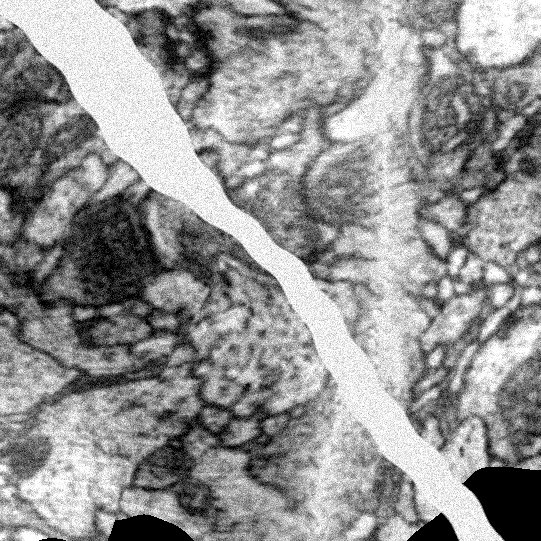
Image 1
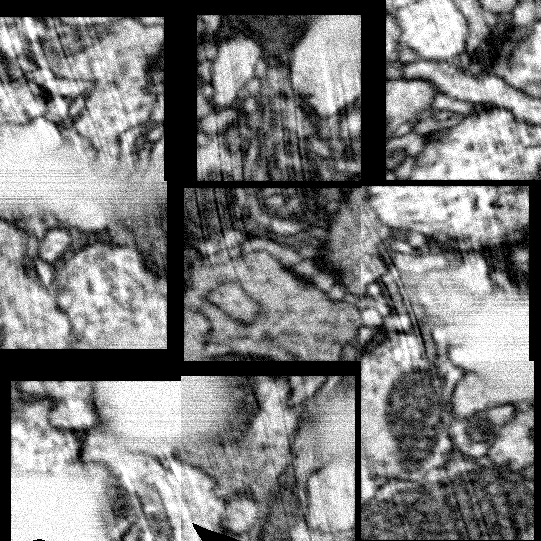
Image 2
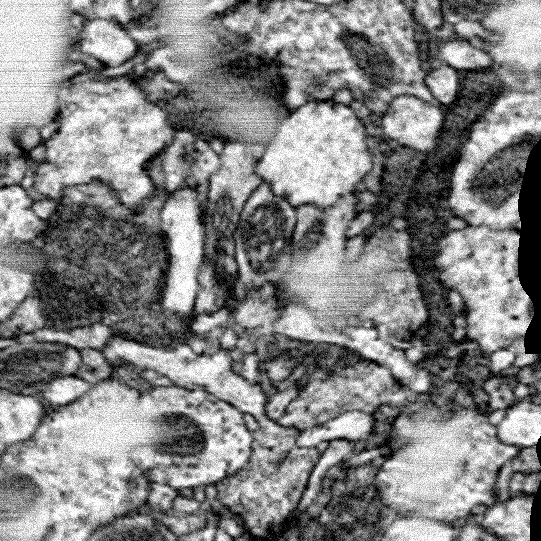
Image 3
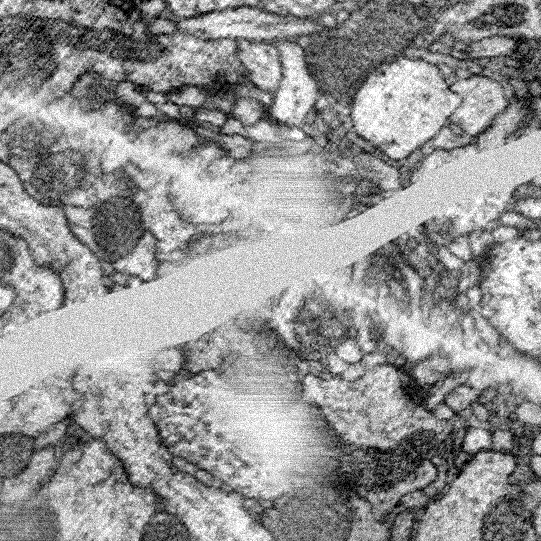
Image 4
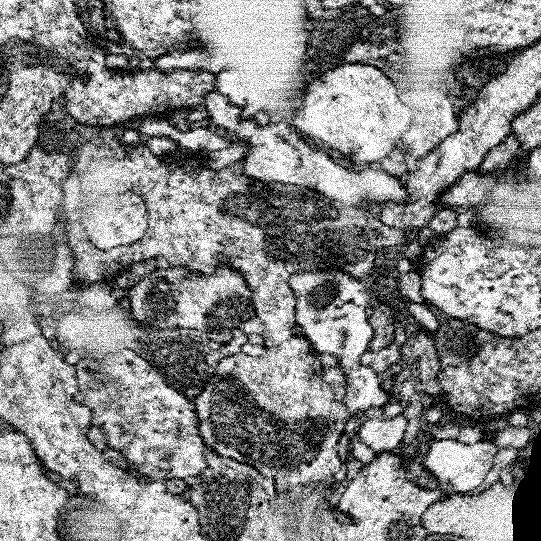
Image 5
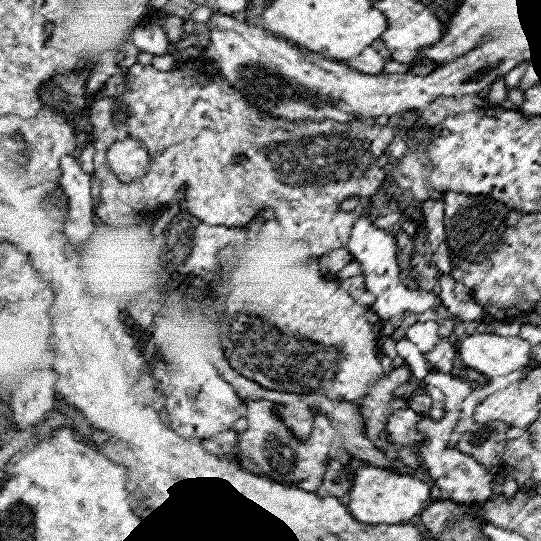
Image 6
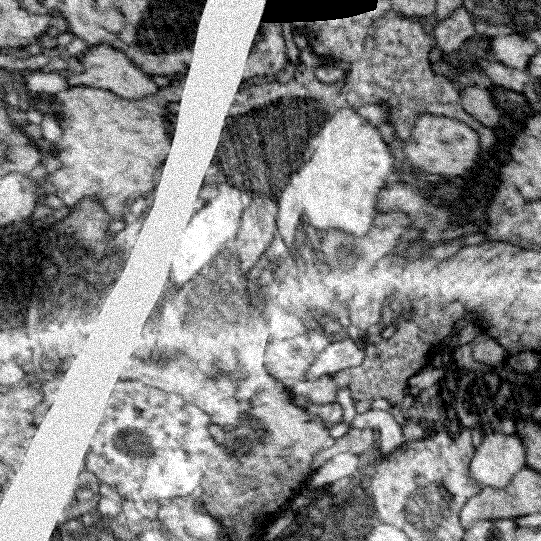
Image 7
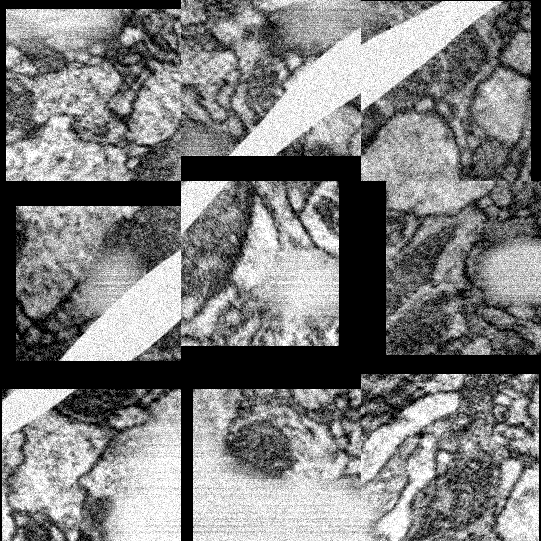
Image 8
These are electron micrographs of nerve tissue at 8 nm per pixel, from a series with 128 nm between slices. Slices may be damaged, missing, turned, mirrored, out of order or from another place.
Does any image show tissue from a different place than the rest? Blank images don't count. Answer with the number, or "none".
none

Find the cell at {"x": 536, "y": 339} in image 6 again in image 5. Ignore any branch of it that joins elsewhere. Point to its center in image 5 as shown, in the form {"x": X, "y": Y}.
{"x": 511, "y": 437}

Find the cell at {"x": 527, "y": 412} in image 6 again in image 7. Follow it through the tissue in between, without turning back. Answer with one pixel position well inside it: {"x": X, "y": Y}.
{"x": 531, "y": 492}

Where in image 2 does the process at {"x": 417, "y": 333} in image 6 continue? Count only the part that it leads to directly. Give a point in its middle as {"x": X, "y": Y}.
{"x": 373, "y": 319}

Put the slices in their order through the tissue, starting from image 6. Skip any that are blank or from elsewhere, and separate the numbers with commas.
6, 5, 4, 2, 1, 7, 3, 8

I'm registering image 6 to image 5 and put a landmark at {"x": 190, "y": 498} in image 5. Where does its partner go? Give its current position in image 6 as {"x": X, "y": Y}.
{"x": 235, "y": 441}

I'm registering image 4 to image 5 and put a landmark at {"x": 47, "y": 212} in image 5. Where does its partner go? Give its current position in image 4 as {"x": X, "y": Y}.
{"x": 124, "y": 180}

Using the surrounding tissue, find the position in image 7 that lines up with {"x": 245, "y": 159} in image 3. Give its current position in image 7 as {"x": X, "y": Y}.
{"x": 259, "y": 208}

